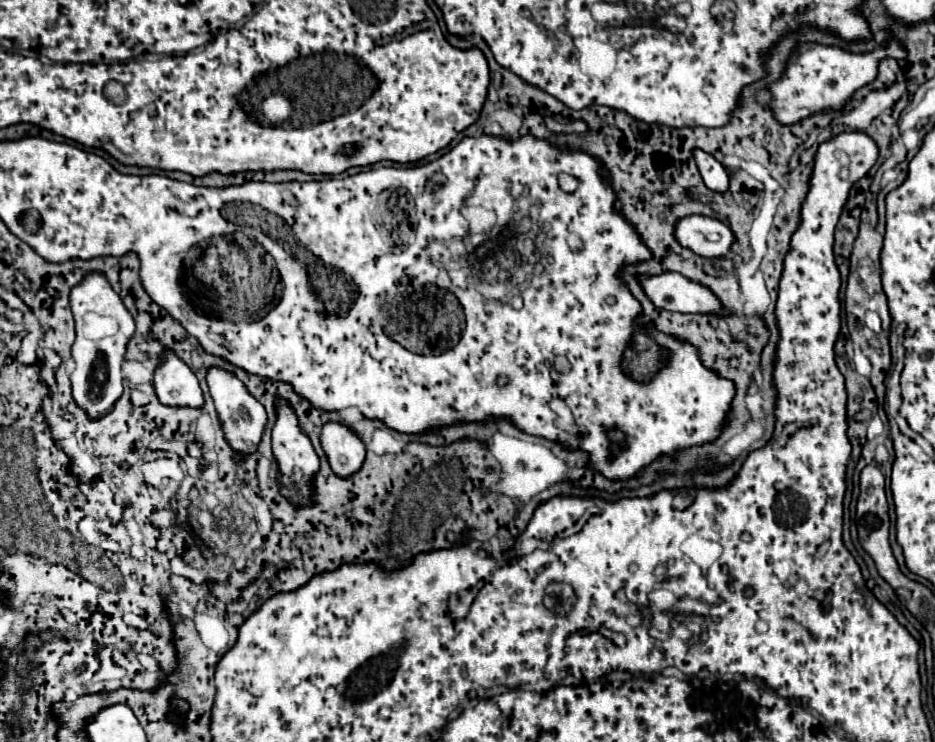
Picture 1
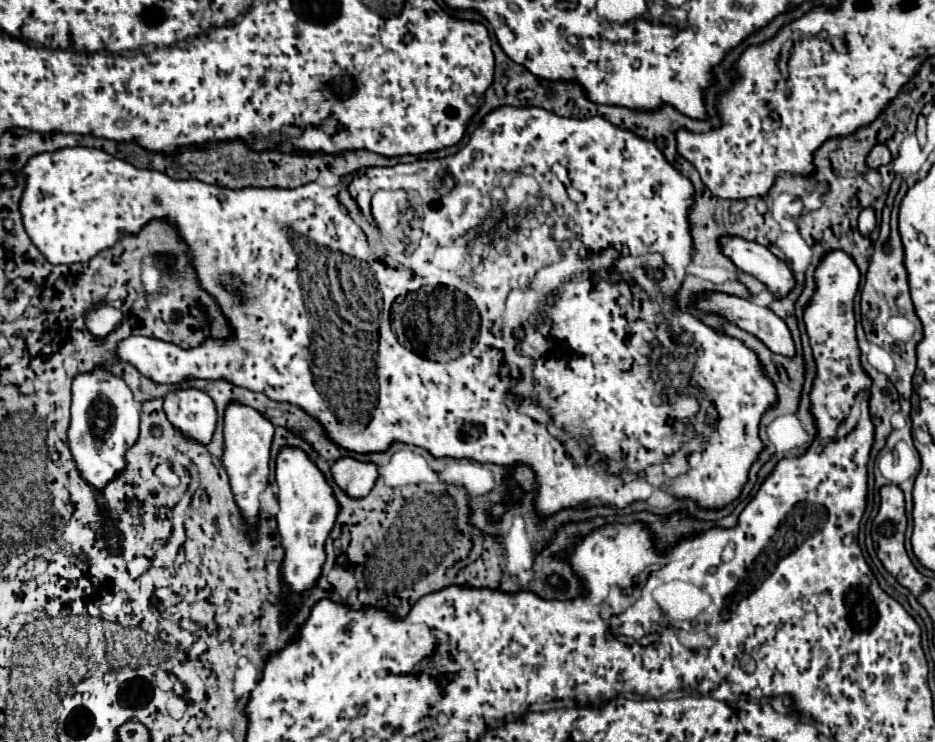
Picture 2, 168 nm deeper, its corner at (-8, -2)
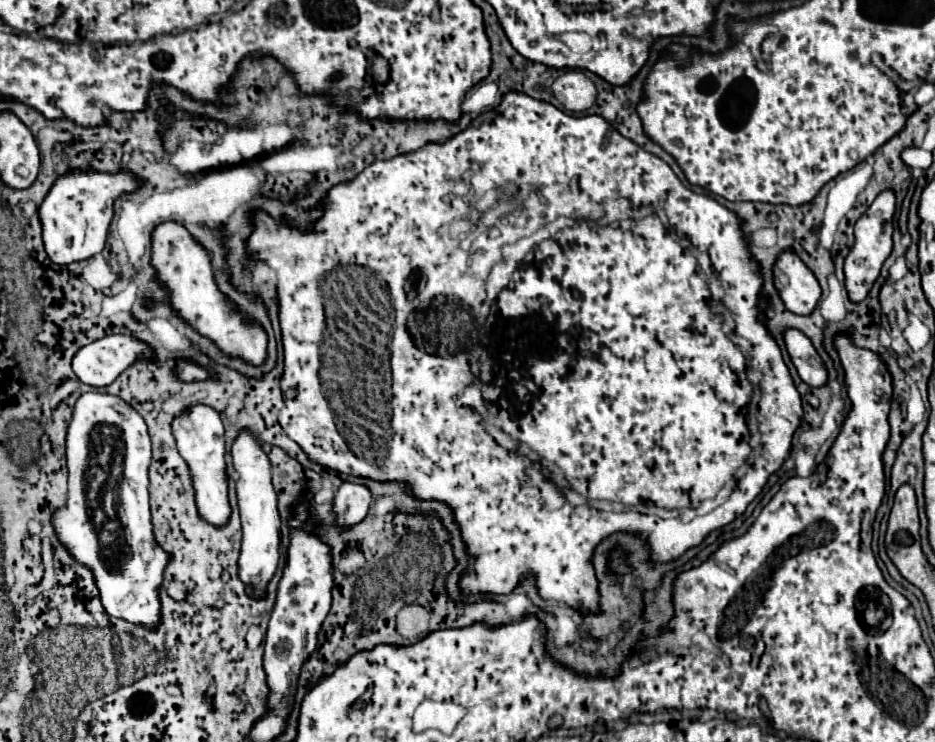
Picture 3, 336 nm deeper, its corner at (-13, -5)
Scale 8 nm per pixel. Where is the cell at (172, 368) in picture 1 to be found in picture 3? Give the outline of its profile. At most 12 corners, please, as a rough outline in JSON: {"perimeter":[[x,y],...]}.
{"perimeter":[[206,404],[172,420],[200,516],[226,524],[224,426]]}

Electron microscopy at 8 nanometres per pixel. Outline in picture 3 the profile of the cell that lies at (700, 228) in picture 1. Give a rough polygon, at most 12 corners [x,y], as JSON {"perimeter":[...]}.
{"perimeter":[[794,252],[774,262],[774,288],[794,314],[810,314],[820,284]]}

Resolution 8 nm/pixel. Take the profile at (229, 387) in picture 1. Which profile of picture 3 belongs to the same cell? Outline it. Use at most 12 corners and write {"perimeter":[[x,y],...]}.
{"perimeter":[[242,428],[232,444],[240,580],[264,594],[278,566],[272,464]]}

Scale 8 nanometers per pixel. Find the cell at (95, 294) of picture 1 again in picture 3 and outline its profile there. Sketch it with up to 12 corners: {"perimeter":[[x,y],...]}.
{"perimeter":[[86,392],[66,436],[60,542],[110,616],[160,620],[168,554],[148,504],[150,436]]}

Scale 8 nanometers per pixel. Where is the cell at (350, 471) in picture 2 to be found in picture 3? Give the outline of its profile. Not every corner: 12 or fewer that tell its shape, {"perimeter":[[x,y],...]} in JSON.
{"perimeter":[[342,482],[334,496],[338,524],[364,520],[372,494],[364,484]]}

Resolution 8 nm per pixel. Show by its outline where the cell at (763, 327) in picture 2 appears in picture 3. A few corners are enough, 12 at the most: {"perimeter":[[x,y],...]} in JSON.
{"perimeter":[[796,328],[784,330],[786,350],[808,386],[826,382],[812,342]]}

